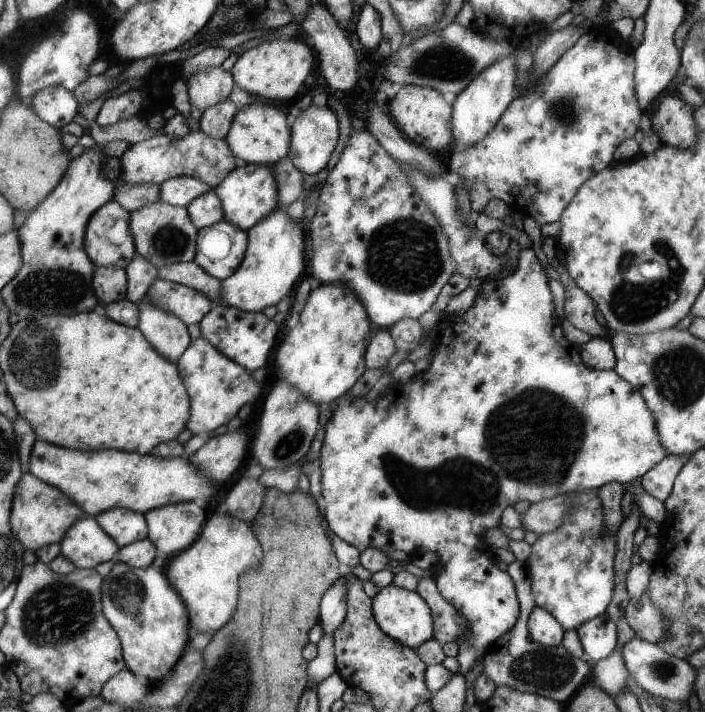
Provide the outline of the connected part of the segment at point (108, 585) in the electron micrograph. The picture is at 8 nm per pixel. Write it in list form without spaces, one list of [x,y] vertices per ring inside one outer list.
[[[114,559],[111,570],[102,577],[100,602],[104,617],[120,637],[124,666],[146,678],[150,685],[163,680],[181,658],[187,642],[187,614],[167,584],[165,576],[151,568],[133,568]]]

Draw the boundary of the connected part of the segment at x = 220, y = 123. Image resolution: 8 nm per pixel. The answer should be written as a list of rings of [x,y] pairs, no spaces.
[[[230,99],[219,100],[213,106],[203,110],[198,119],[199,129],[209,138],[223,140],[232,126],[236,112],[237,104],[234,104]]]

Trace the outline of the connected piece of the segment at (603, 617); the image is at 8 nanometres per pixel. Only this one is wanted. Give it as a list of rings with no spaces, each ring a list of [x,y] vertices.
[[[605,612],[583,622],[576,629],[576,633],[584,652],[584,658],[595,662],[607,657],[619,644],[616,622]]]

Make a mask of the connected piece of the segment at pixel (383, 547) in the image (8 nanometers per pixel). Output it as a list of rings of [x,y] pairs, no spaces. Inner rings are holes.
[[[531,248],[520,249],[516,268],[509,276],[487,279],[478,287],[479,292],[473,304],[463,314],[444,315],[438,322],[435,327],[437,342],[432,342],[434,352],[428,369],[416,373],[409,382],[394,382],[384,393],[370,402],[365,400],[364,396],[349,398],[341,394],[341,397],[326,403],[330,408],[330,416],[322,430],[324,434],[319,457],[321,496],[325,502],[321,513],[323,521],[335,536],[339,536],[343,542],[347,542],[359,552],[363,552],[369,546],[385,553],[403,550],[410,557],[424,552],[437,554],[436,563],[429,568],[437,592],[441,594],[441,598],[445,598],[445,602],[449,602],[457,610],[457,614],[461,614],[465,622],[465,634],[457,642],[458,653],[454,657],[459,666],[457,673],[463,677],[482,660],[492,643],[507,632],[519,617],[516,585],[507,572],[497,568],[494,553],[483,539],[487,529],[498,526],[504,510],[520,500],[535,503],[560,494],[597,490],[601,485],[611,481],[620,482],[622,485],[629,484],[640,479],[667,456],[665,448],[661,446],[660,435],[657,434],[656,420],[640,391],[632,383],[625,382],[625,379],[613,369],[587,368],[580,359],[580,346],[565,338],[557,338],[561,336],[559,320],[553,316],[551,294],[545,282],[545,274]]]

